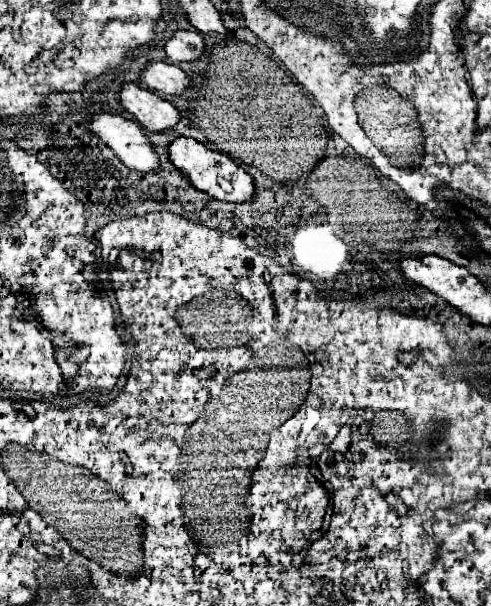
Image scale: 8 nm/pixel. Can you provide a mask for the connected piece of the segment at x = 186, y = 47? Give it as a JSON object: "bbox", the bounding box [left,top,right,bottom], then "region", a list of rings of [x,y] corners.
{"bbox":[165,31,205,63],"region":[[[177,31],[165,45],[165,53],[175,63],[191,63],[205,53],[205,39],[197,31]]]}

